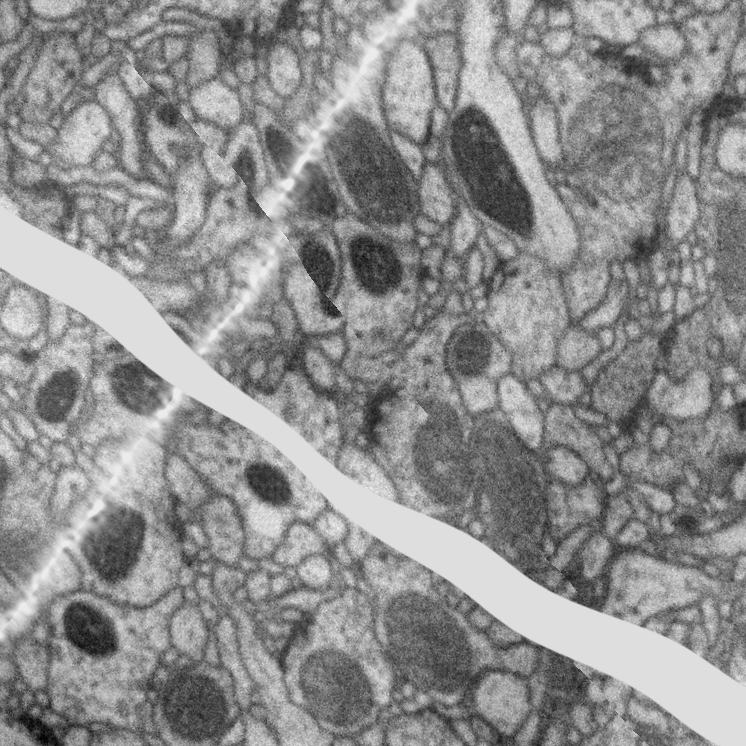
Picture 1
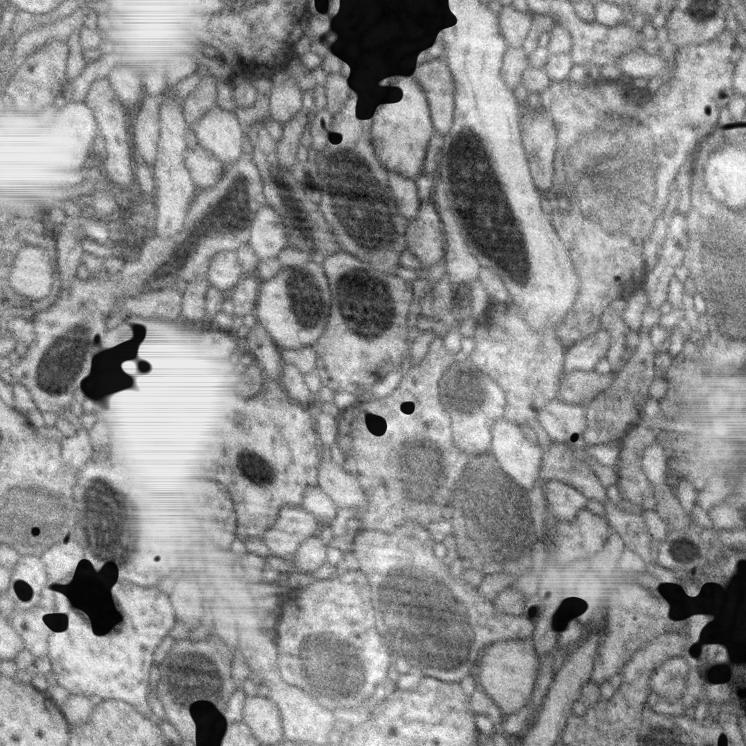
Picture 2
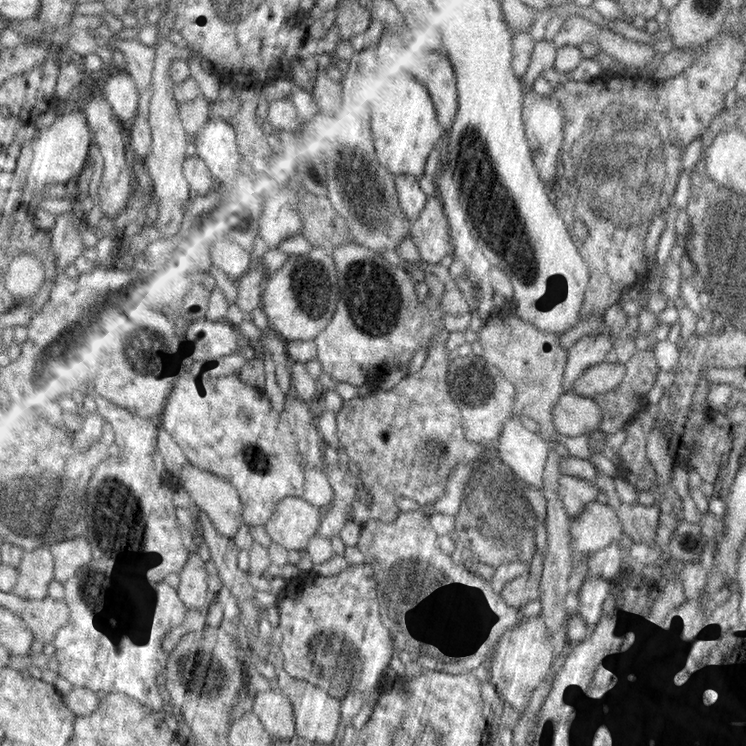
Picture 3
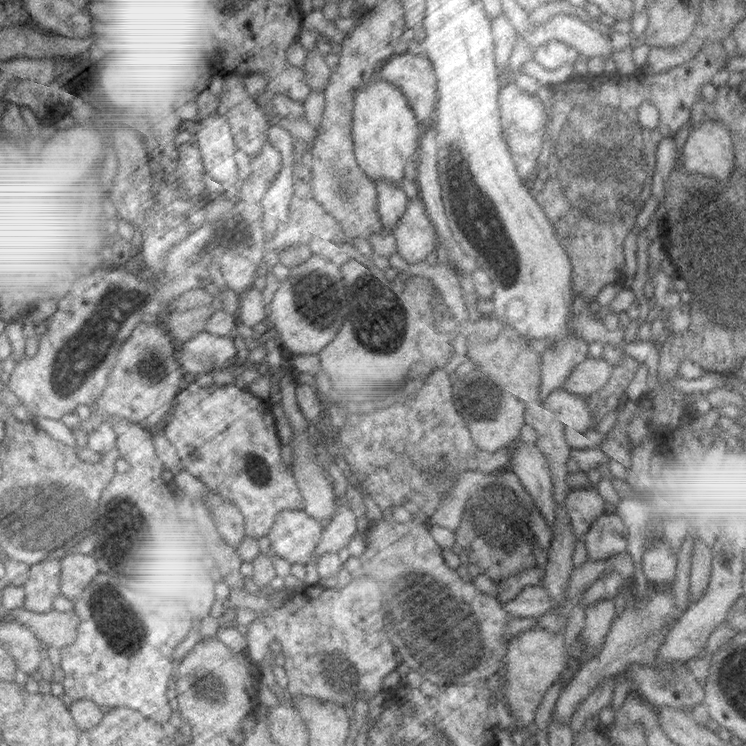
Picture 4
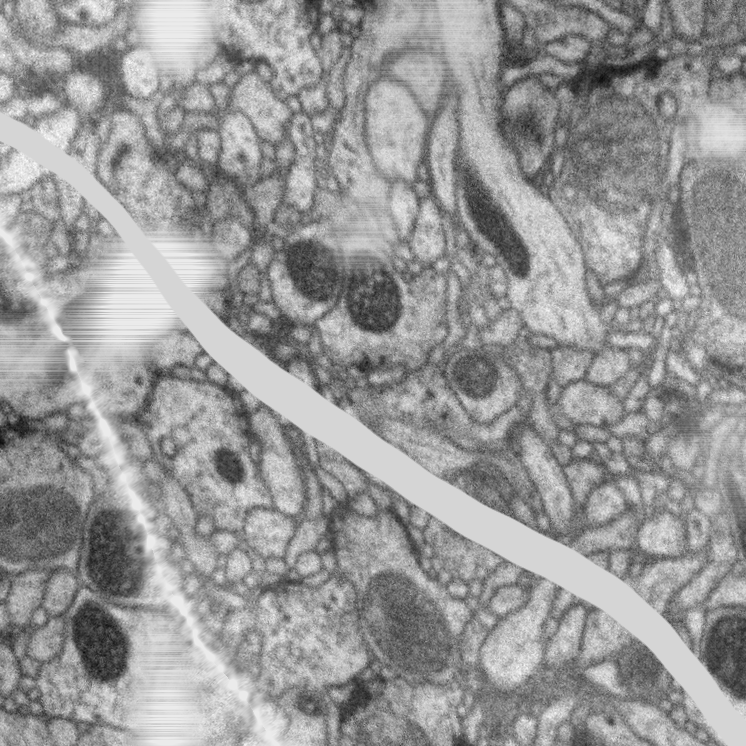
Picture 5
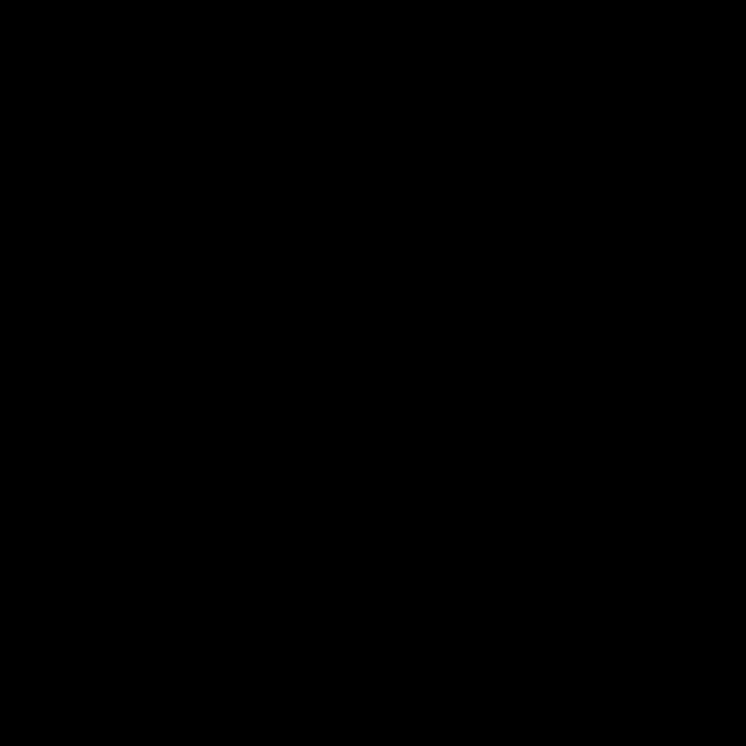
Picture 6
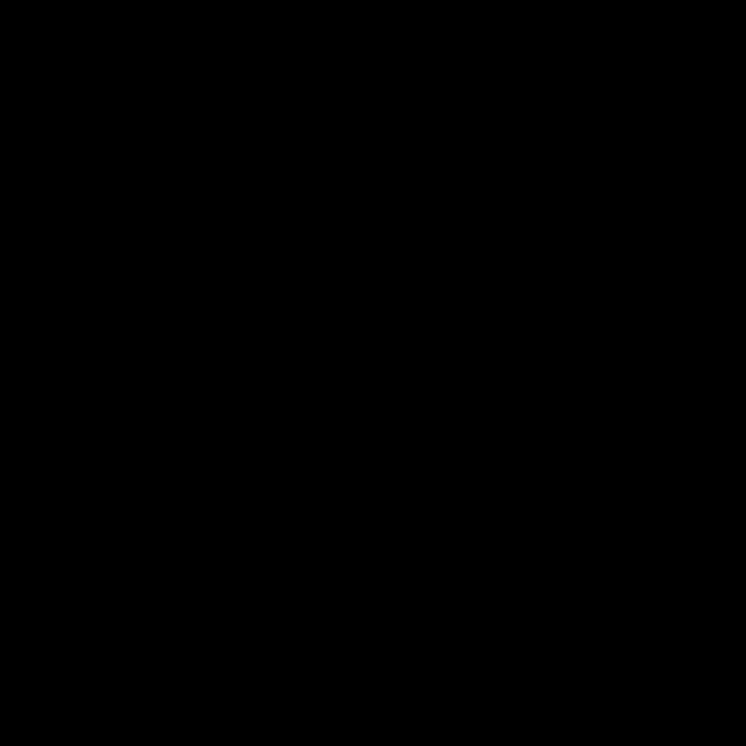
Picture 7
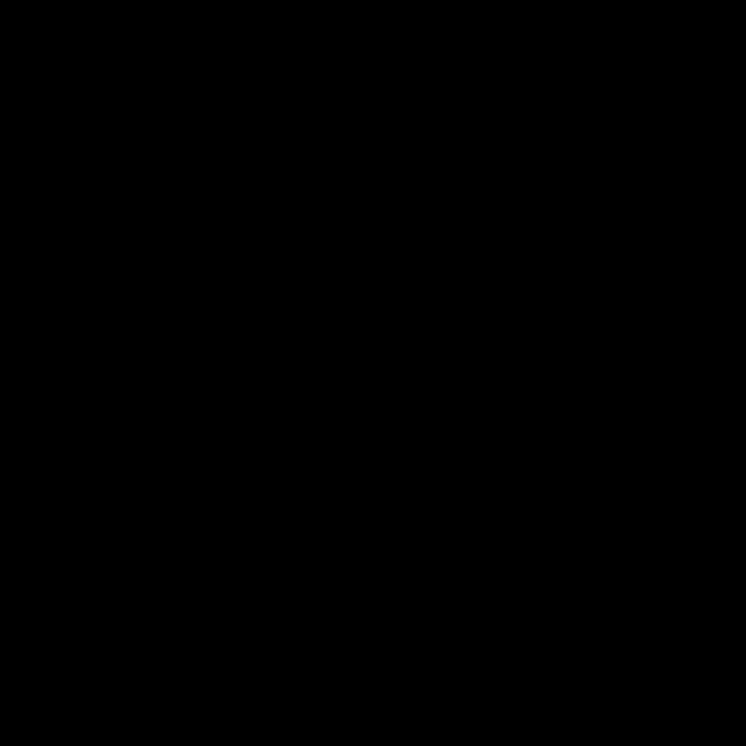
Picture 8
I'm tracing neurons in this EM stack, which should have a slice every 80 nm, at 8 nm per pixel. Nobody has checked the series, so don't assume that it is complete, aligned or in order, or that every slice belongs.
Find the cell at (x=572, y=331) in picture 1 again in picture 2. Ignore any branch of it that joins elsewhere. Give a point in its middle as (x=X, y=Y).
(x=577, y=388)

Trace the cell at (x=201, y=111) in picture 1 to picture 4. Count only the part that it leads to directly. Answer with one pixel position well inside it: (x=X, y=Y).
(x=218, y=146)

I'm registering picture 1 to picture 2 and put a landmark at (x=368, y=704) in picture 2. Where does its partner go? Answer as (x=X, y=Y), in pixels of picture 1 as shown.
(x=370, y=725)

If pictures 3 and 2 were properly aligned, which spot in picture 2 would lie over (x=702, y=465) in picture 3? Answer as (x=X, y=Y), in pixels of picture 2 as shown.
(x=696, y=472)

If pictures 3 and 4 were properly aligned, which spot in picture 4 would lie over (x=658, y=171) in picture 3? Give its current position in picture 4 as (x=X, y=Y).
(x=640, y=170)

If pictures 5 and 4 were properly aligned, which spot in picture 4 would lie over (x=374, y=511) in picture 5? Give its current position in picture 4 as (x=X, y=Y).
(x=400, y=512)

